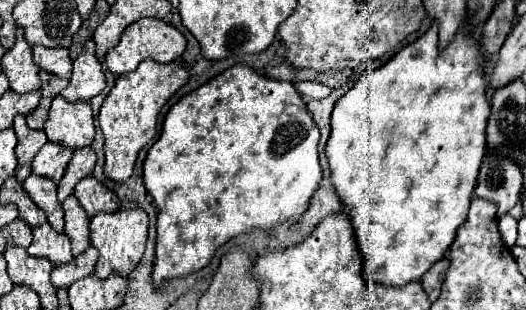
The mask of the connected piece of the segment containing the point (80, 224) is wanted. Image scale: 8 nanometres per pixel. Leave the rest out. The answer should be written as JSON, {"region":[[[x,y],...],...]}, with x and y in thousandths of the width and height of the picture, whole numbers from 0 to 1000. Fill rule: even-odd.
{"region":[[[129,632],[118,652],[118,671],[122,671],[122,710],[125,710],[122,755],[137,774],[137,819],[148,826],[171,794],[171,768],[167,768],[171,703],[163,697],[163,677],[148,658],[144,632]]]}

